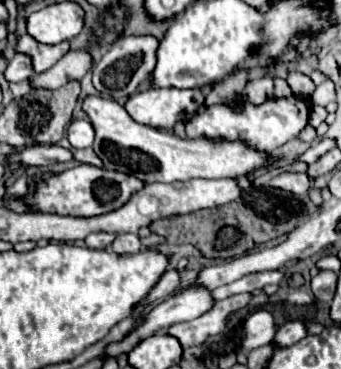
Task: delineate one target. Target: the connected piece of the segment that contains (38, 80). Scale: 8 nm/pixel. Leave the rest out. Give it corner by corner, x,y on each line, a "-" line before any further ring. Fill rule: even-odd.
70,50
66,56
62,56
52,68
48,68
42,74
32,74
30,84
34,90
46,88
56,90
66,86
72,80
80,80
90,70
90,54
82,50

